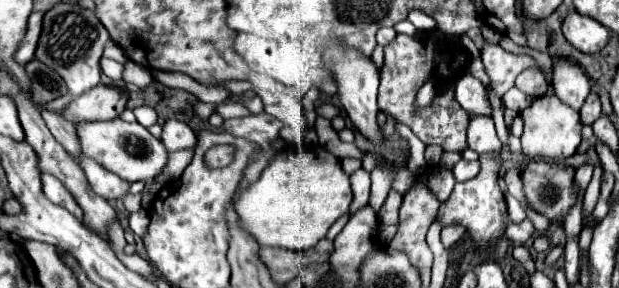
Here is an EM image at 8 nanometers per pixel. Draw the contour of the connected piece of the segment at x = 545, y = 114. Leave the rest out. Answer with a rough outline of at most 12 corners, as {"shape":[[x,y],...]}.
{"shape":[[558,97],[522,113],[528,159],[568,159],[580,115]]}

